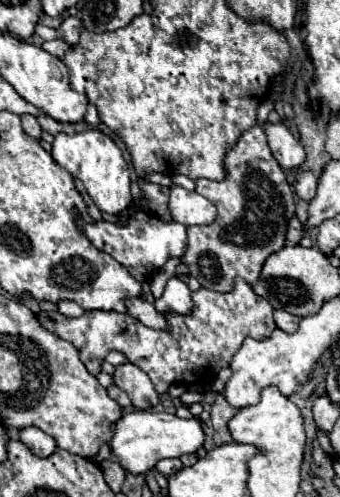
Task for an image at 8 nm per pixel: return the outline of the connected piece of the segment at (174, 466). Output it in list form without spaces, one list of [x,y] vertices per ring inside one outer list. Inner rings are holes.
[[[162,459],[162,461],[158,461],[158,465],[156,465],[164,475],[170,475],[170,473],[174,473],[174,471],[178,471],[180,467],[182,467],[182,461],[180,459]]]

